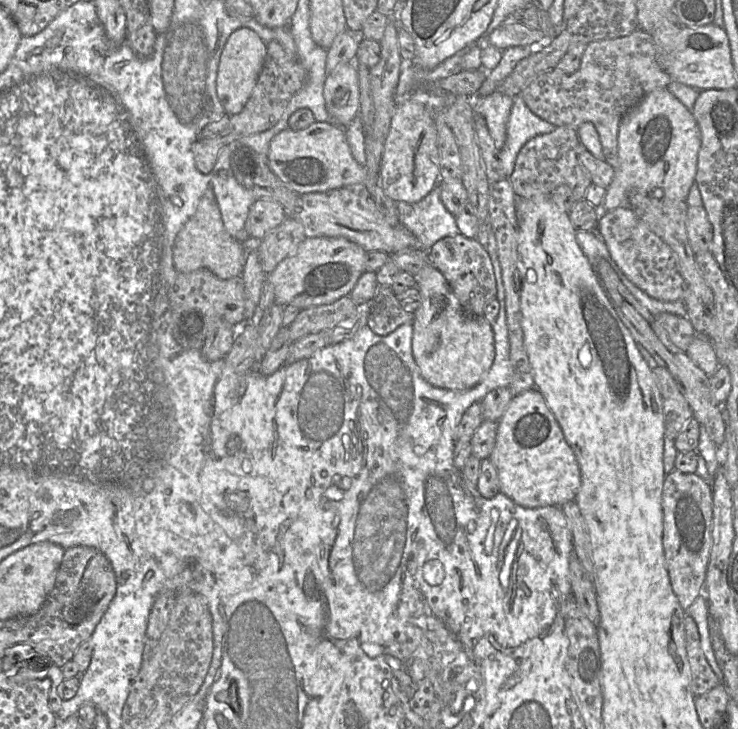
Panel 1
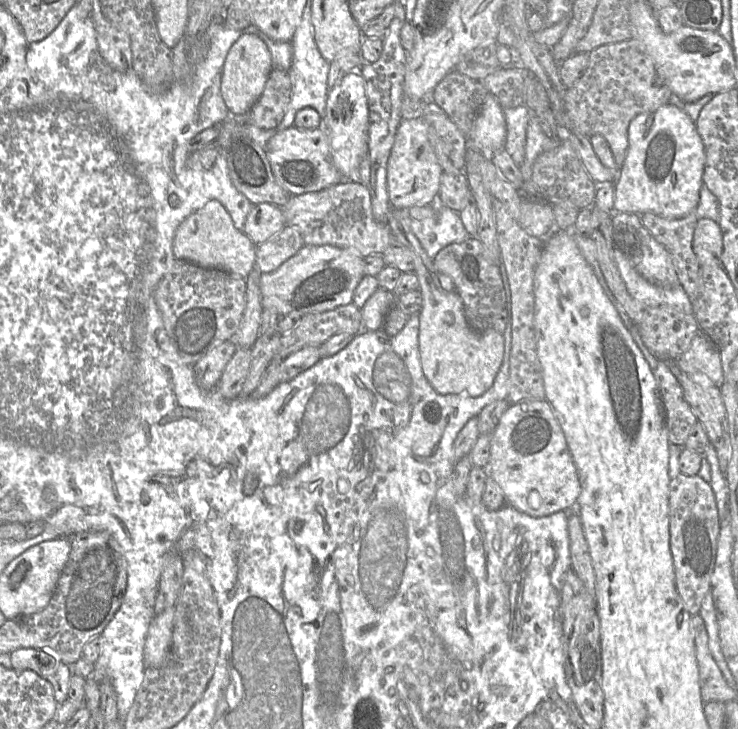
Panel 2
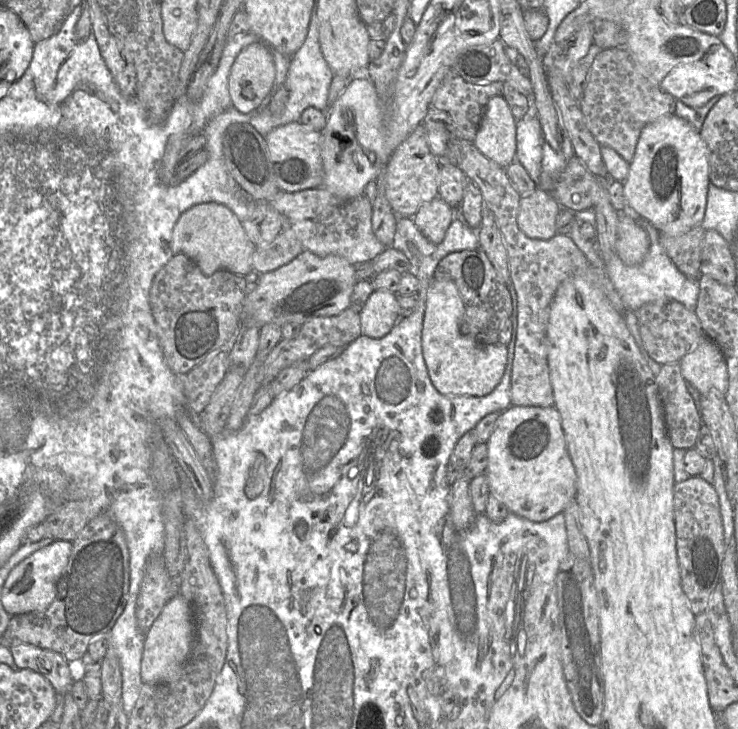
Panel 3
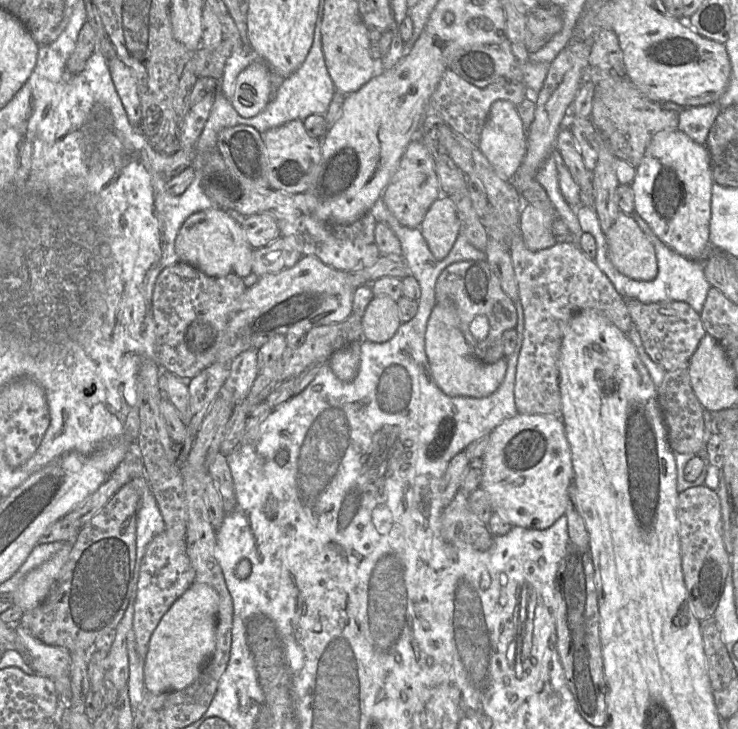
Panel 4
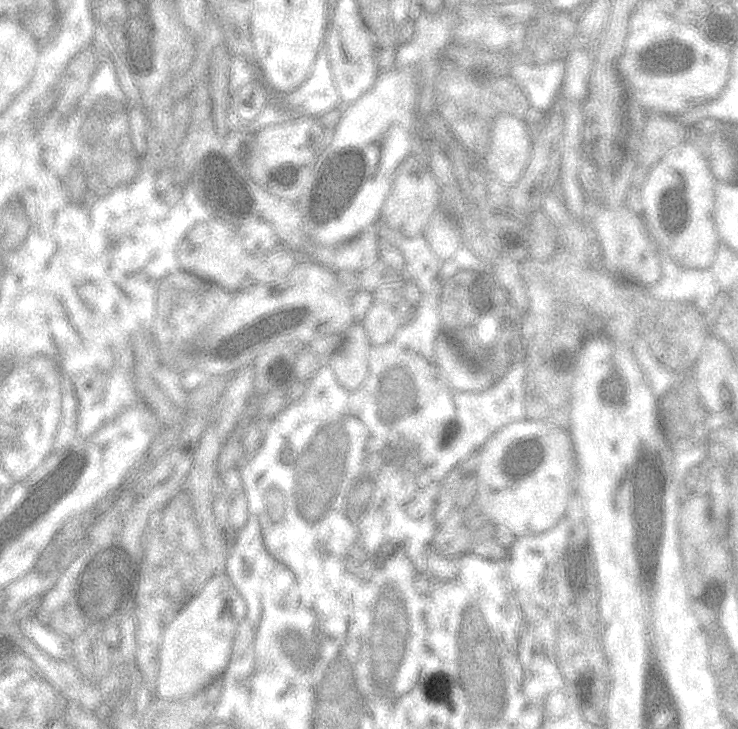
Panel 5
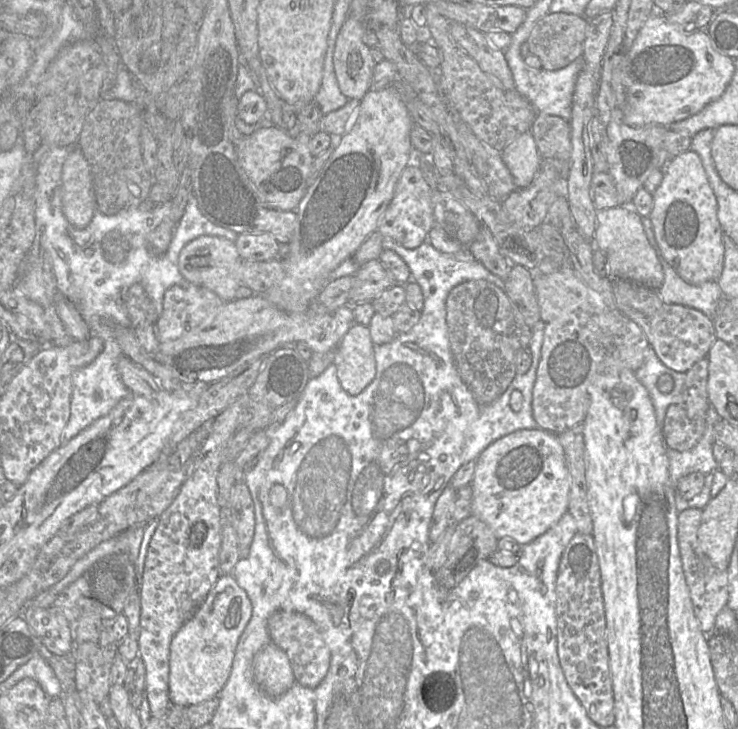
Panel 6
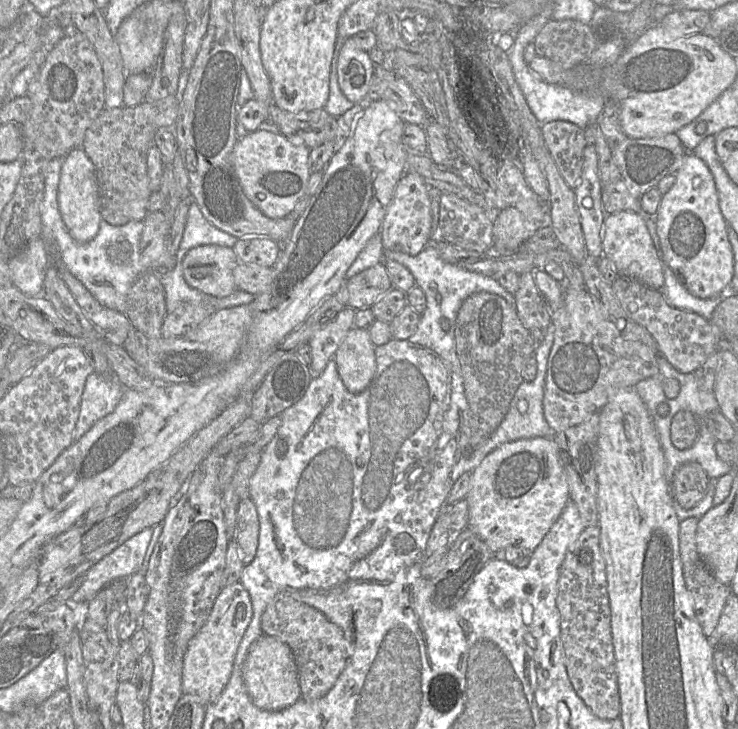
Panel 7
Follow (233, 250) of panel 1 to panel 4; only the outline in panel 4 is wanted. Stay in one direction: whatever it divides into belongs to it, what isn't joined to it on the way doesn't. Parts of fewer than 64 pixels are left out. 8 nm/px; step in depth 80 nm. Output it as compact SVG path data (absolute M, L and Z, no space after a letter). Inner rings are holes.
M220 207L190 215L182 224L175 240L175 252L179 260L193 265L210 277L222 277L229 274L246 277L252 272L253 251L242 225Z

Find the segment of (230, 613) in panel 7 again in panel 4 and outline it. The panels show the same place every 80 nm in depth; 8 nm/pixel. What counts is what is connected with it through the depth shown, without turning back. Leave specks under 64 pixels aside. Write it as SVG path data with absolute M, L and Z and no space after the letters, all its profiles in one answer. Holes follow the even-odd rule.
M193 583L161 618L149 641L144 659L144 684L147 691L164 693L182 690L198 677L215 649L215 628L219 596L209 585Z

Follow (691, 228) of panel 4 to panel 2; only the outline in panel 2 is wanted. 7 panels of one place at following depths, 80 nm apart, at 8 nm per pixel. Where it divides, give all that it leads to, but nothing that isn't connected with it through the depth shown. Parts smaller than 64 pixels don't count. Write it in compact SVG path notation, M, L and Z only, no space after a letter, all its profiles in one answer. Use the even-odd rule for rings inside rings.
M670 102L653 112L641 113L629 124L628 140L627 156L614 181L614 211L635 214L652 212L667 218L683 217L694 212L703 186L706 155L696 124L688 114Z

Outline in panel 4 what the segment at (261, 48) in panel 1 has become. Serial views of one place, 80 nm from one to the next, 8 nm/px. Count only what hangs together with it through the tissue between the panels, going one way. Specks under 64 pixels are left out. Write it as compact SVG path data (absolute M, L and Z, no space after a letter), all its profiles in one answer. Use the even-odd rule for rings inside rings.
M258 59L237 76L231 104L241 117L252 118L264 110L271 97L271 69Z

